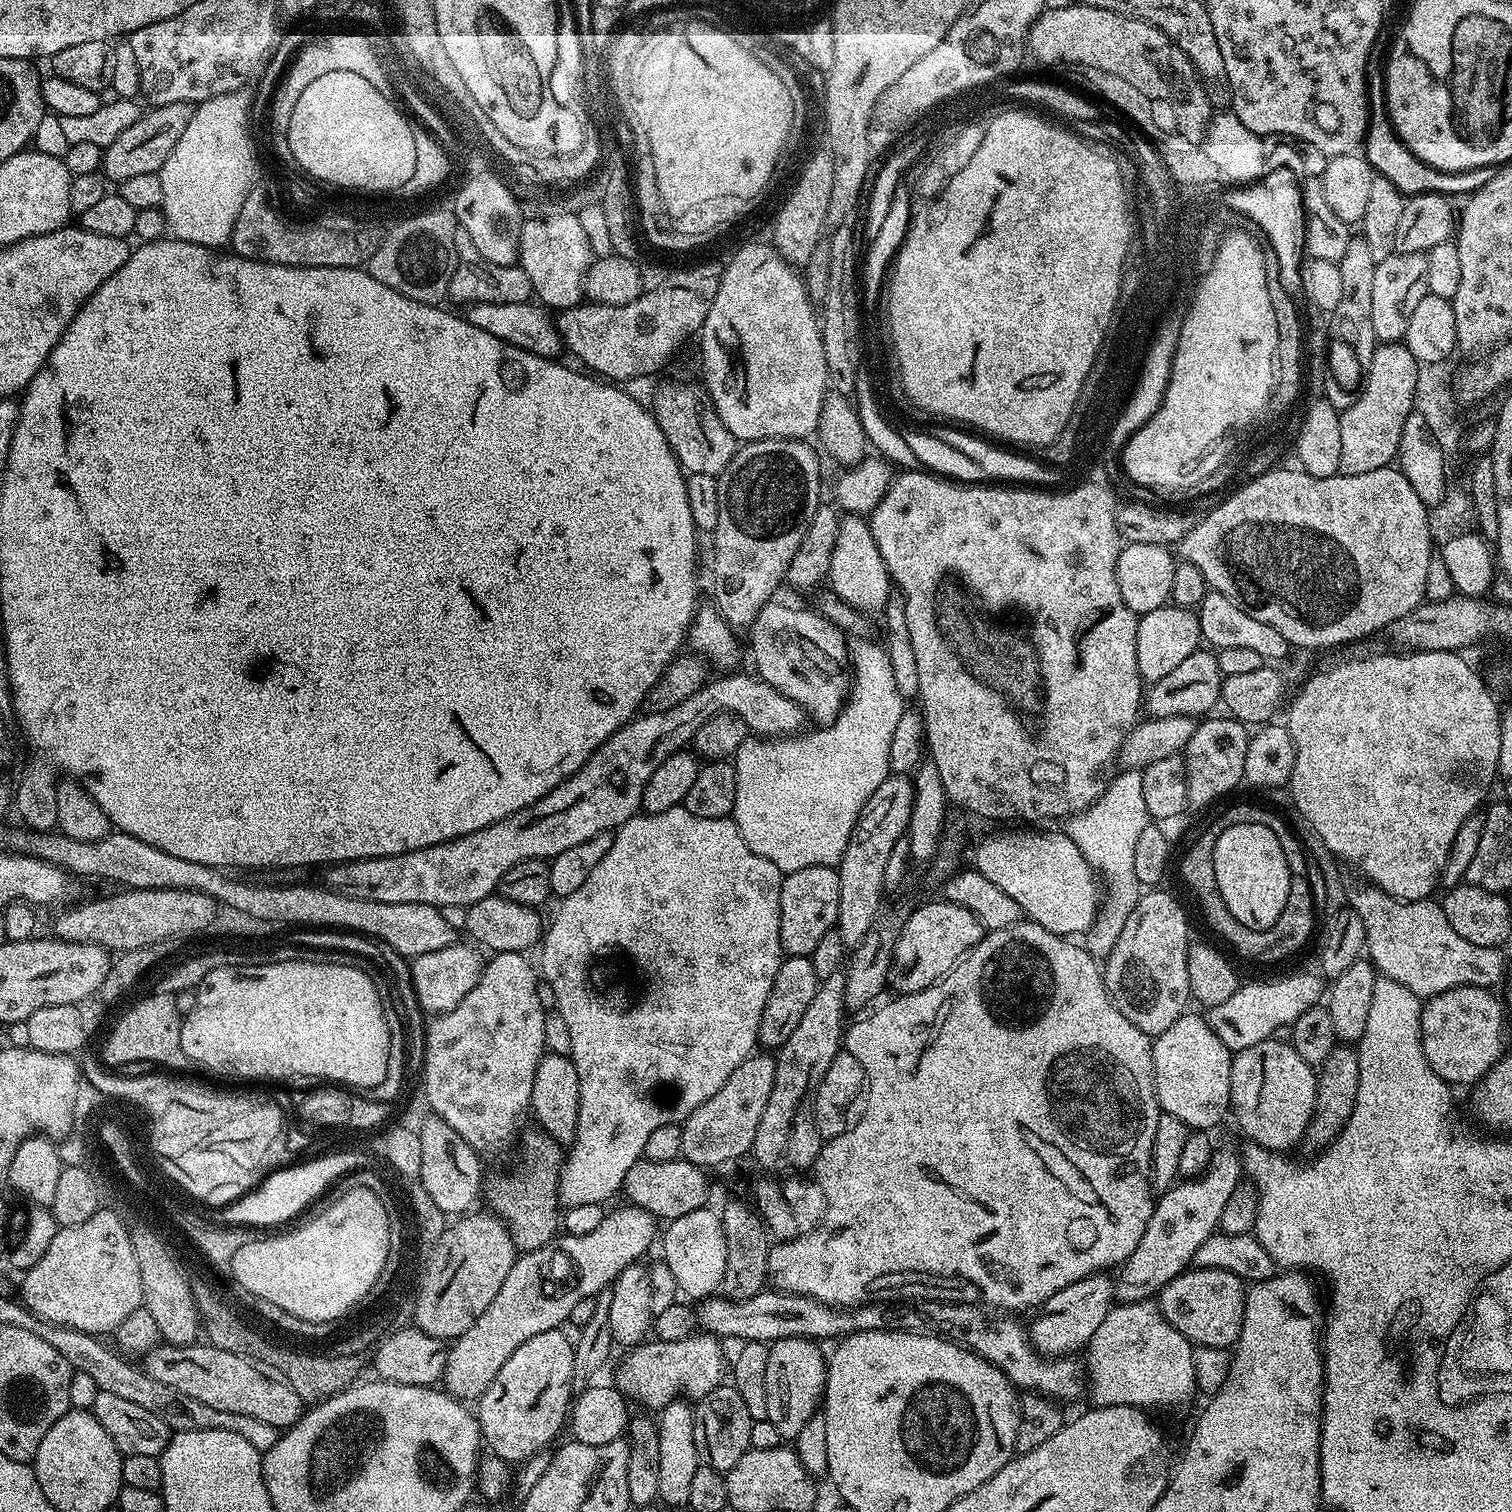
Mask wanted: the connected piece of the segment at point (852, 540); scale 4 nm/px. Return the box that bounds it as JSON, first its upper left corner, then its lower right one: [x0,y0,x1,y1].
[827,514,890,612]

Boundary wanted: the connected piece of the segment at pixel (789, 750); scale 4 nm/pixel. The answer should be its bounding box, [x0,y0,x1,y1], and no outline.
[731,640,906,874]

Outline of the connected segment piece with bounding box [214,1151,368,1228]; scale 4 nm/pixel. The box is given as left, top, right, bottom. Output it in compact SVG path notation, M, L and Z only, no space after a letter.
M332 1152L328 1160L321 1158L320 1164L312 1164L312 1168L304 1168L304 1172L292 1172L292 1176L284 1176L276 1169L255 1189L233 1204L217 1209L217 1223L226 1226L258 1227L274 1226L298 1215L308 1204L312 1203L332 1181L344 1174L350 1174L366 1167L367 1156L362 1152Z

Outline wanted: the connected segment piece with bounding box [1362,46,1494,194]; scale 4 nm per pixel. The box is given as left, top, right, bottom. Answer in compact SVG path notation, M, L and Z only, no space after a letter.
M1383 47L1373 48L1368 56L1368 71L1366 83L1368 86L1368 130L1362 145L1362 155L1368 159L1373 173L1382 178L1390 178L1394 186L1405 194L1419 194L1421 192L1439 192L1441 194L1453 194L1452 192L1464 192L1471 194L1478 191L1494 175L1491 167L1469 168L1467 172L1444 172L1441 168L1434 168L1424 163L1408 149L1407 144L1400 139L1396 129L1392 126L1392 118L1388 114L1388 97L1383 93L1386 88L1386 52Z

